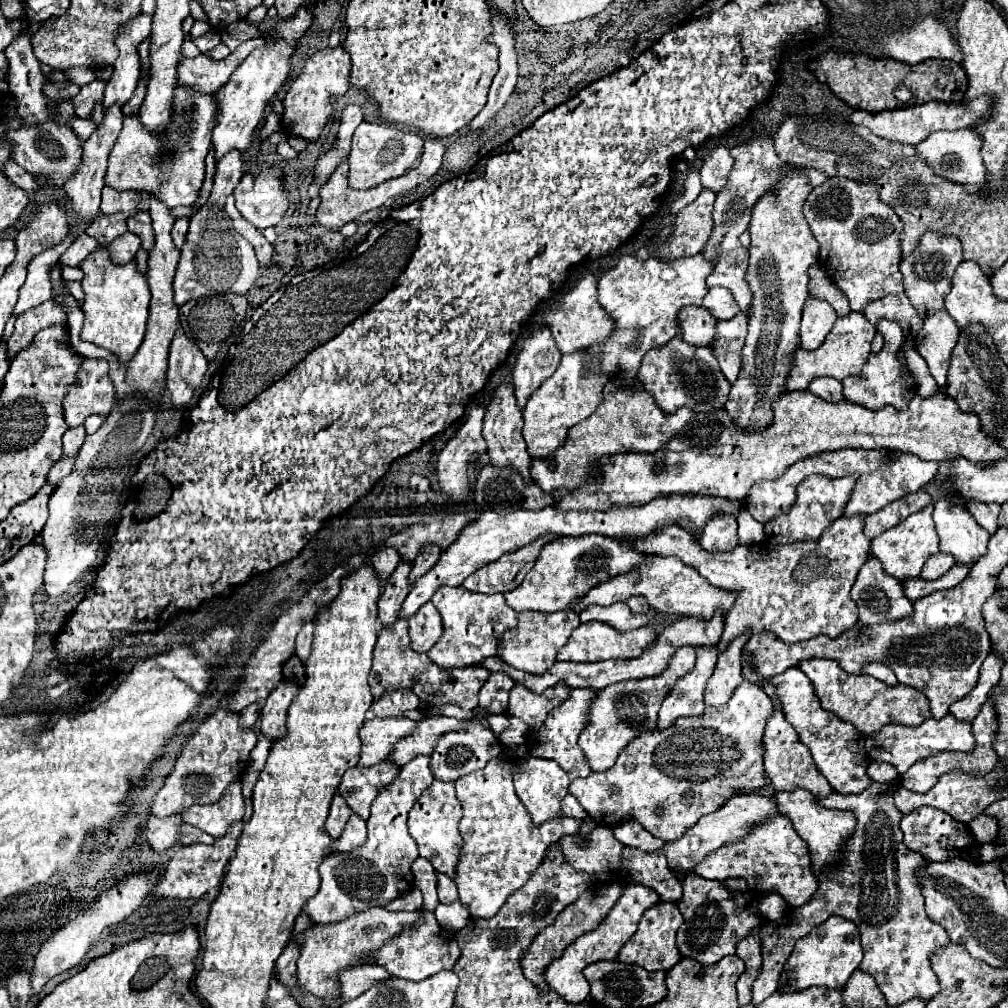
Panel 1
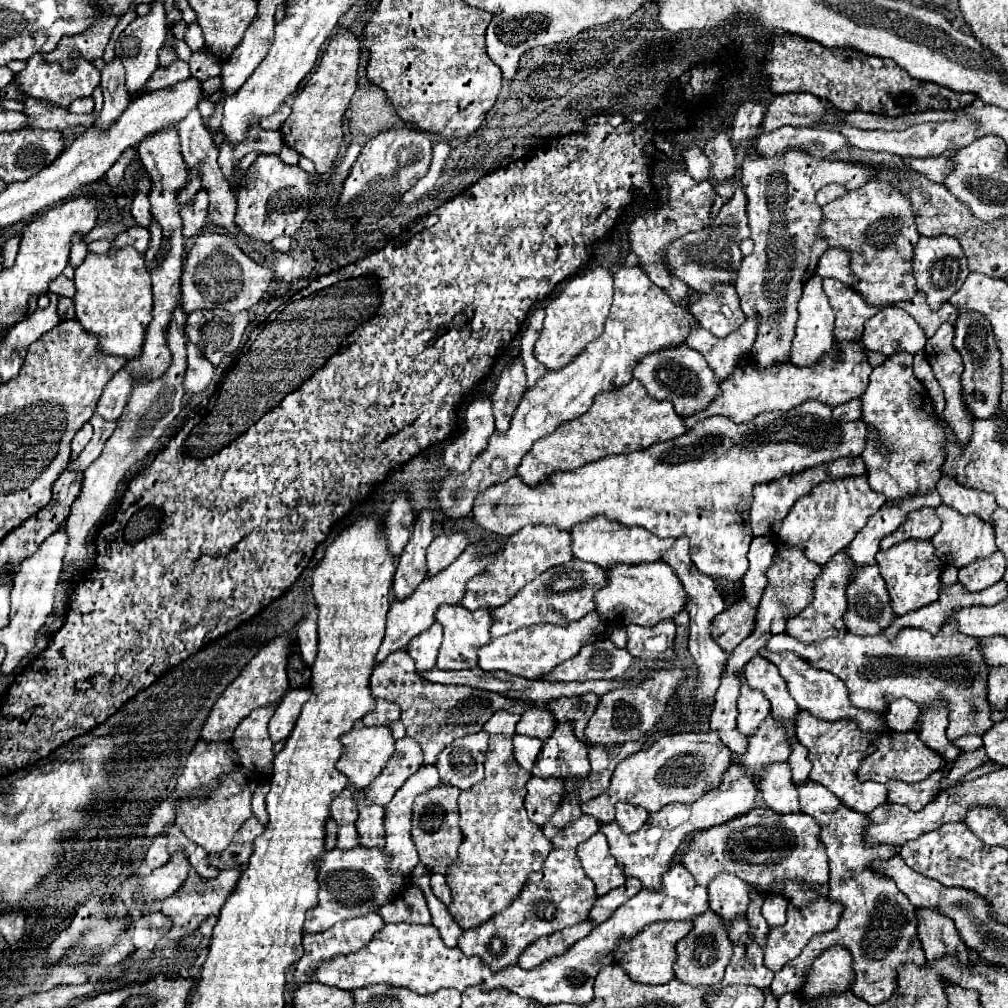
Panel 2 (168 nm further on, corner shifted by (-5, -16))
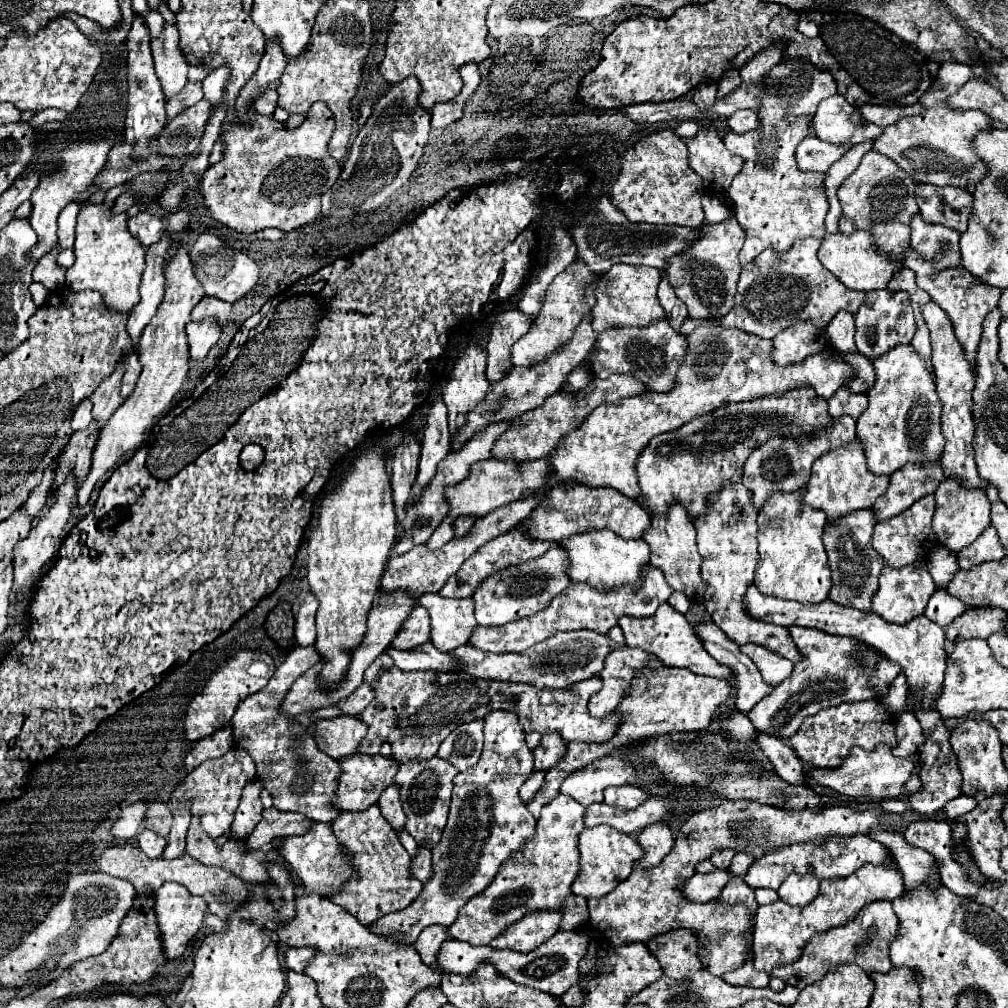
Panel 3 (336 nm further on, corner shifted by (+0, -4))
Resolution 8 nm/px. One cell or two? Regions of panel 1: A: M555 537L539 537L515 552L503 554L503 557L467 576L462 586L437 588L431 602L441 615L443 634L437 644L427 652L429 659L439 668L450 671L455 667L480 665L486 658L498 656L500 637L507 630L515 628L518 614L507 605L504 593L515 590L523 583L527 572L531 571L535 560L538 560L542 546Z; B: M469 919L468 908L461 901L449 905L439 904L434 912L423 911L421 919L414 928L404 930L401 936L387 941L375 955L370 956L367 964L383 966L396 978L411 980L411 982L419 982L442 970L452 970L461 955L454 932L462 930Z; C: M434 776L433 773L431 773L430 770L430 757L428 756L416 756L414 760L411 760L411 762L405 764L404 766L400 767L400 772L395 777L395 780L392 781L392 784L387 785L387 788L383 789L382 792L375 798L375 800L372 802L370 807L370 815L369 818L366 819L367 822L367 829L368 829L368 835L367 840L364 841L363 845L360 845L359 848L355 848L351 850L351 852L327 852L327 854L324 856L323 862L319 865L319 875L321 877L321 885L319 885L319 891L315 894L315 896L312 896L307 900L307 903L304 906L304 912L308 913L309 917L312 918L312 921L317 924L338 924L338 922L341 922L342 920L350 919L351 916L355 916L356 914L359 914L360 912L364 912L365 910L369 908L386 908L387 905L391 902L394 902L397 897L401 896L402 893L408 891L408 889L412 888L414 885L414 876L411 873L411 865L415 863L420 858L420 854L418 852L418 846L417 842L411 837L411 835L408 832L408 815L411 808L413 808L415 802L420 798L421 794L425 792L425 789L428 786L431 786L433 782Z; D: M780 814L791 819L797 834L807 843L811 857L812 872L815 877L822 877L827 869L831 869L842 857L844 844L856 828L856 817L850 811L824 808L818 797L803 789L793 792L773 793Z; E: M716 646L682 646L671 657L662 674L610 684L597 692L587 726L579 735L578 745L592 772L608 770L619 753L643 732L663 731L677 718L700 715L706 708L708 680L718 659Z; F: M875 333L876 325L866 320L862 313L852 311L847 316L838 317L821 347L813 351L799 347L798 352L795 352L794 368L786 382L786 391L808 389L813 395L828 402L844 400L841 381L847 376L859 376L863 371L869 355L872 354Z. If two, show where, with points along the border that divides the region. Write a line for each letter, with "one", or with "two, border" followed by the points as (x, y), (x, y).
A: two, border (462, 585), (468, 590), (480, 593), (499, 593), (503, 595)
B: two, border (434, 912), (437, 922), (445, 930), (453, 932)
C: one
D: one
E: two, border (696, 647), (696, 660), (693, 667), (674, 685), (660, 703), (656, 719), (656, 729)
F: two, border (840, 381), (830, 376), (820, 376), (816, 377), (807, 386), (808, 388)

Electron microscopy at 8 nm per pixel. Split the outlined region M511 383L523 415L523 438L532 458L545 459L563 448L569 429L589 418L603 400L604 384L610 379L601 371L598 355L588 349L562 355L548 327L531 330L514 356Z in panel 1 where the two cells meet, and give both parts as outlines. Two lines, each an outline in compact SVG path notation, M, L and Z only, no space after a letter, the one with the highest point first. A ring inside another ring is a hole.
M548 327L531 330L530 335L523 340L522 347L514 356L514 368L511 373L511 383L514 384L514 395L519 409L524 409L531 394L541 386L544 380L551 377L557 370L562 354L556 347L555 340Z
M582 349L562 355L557 370L531 394L522 409L522 433L529 455L545 459L563 448L569 429L597 411L603 400L604 384L609 379L609 375L601 371L598 355L590 350Z

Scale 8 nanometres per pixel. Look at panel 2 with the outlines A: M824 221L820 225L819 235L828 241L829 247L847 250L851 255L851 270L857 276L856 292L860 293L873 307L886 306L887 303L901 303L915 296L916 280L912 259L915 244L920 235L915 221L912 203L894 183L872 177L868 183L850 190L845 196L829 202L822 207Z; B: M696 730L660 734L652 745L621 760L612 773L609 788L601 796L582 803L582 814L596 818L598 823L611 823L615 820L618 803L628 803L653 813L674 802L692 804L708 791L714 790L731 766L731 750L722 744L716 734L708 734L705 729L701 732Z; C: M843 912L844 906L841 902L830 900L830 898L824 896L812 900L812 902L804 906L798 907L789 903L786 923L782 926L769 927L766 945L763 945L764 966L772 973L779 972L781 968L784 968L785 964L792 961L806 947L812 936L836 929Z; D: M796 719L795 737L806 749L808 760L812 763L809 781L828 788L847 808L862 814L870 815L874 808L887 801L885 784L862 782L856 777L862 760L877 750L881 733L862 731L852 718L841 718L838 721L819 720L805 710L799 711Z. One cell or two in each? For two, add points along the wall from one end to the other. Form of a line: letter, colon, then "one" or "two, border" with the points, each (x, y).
A: one
B: one
C: one
D: one

